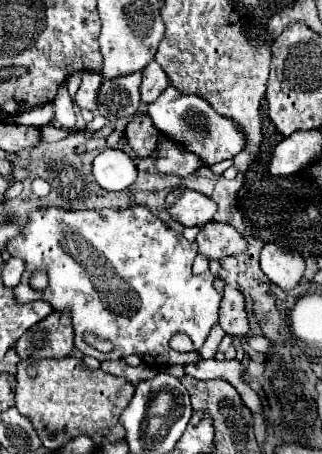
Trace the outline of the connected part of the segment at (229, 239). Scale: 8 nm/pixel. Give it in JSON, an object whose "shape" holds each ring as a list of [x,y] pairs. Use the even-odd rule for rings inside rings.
{"shape":[[[211,220],[201,228],[195,242],[199,246],[199,252],[209,260],[235,256],[245,252],[247,248],[245,238],[229,222],[215,222],[215,220]]]}

